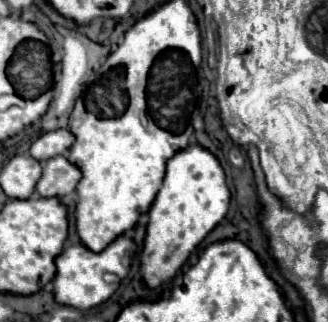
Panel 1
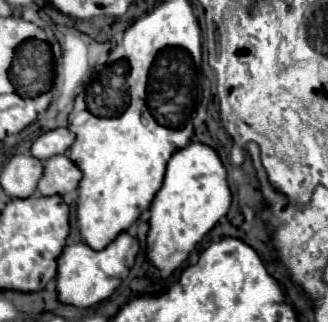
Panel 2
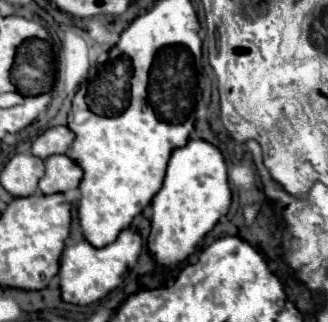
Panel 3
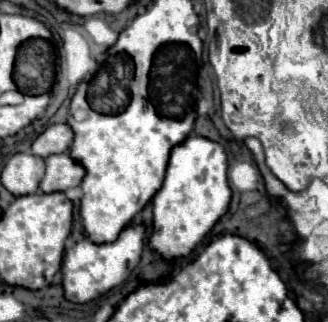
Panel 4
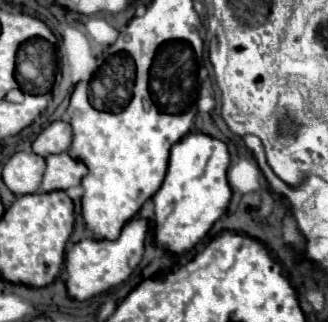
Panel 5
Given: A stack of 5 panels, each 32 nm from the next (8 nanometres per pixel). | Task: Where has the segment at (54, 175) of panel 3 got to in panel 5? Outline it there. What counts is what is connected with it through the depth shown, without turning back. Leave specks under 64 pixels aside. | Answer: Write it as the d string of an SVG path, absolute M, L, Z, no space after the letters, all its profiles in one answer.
M68 152L62 154L52 154L46 156L46 172L42 180L42 190L52 192L52 190L68 190L86 176L88 168L84 162L76 162Z

